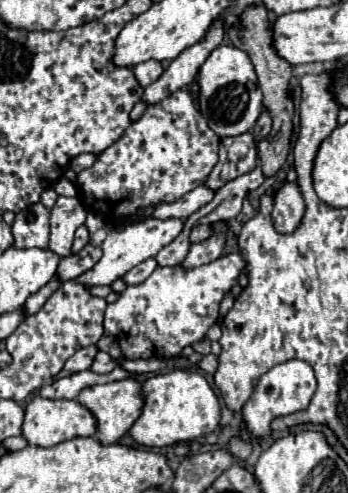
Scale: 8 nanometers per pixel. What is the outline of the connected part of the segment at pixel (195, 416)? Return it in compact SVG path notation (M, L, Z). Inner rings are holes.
M174 369L168 373L152 375L142 385L144 407L140 417L130 427L130 437L144 447L166 447L174 443L194 441L214 431L220 421L220 403L208 381L186 369Z

